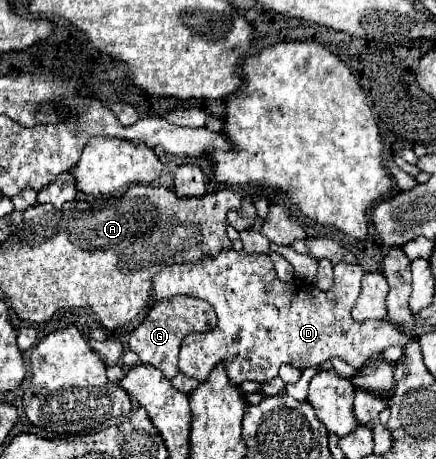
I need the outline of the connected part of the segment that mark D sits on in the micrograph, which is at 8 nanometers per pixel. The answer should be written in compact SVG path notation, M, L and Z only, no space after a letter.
M223 249L215 259L207 259L201 263L179 263L179 265L175 263L161 269L153 277L153 289L155 289L155 301L171 299L175 295L189 295L209 301L217 311L219 323L213 331L187 335L183 339L181 359L179 359L181 373L203 383L209 371L213 369L213 365L221 361L225 365L231 383L241 385L243 381L259 381L259 383L271 381L273 377L277 377L279 367L285 363L297 369L307 369L307 367L317 367L331 357L339 357L351 367L359 369L369 357L381 353L383 349L409 343L409 335L393 327L389 321L365 321L365 323L353 321L351 309L359 297L361 279L363 279L363 271L359 265L337 263L335 285L331 291L323 293L313 283L307 281L299 281L299 279L293 279L289 283L279 281L269 255L251 255L245 251Z

